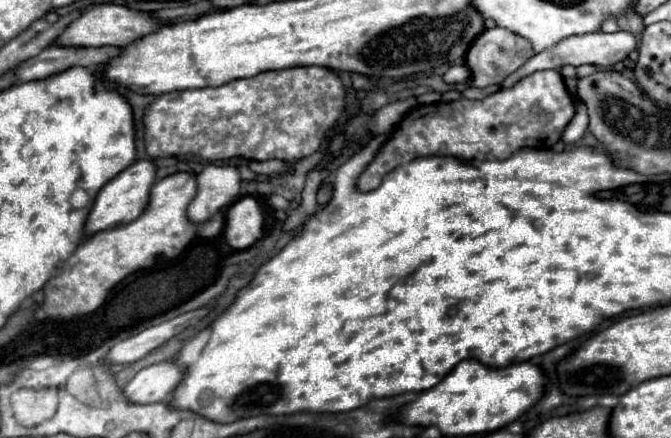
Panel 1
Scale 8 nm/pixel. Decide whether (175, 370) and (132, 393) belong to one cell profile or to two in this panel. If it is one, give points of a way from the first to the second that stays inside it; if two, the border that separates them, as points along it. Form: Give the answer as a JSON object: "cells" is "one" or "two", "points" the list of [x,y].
{"cells":"one","points":[[153,384]]}

